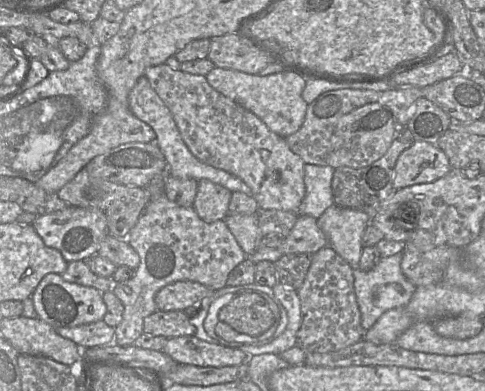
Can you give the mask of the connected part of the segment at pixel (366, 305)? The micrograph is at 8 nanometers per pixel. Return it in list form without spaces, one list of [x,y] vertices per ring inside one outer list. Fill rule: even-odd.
[[[402,253],[389,257],[381,257],[378,264],[370,271],[353,268],[354,290],[361,314],[361,326],[368,331],[390,309],[408,304],[415,292],[416,286],[412,284],[401,270]]]

